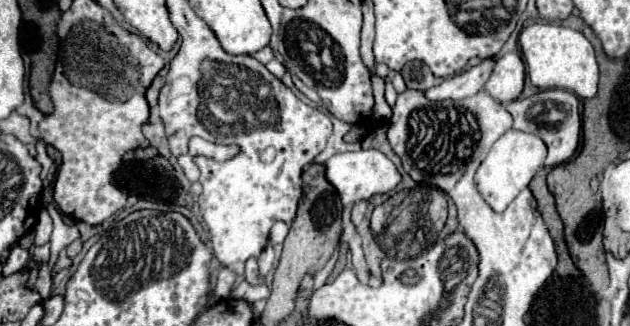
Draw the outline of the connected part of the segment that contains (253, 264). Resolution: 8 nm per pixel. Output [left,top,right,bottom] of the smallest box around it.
[244,259,262,285]

